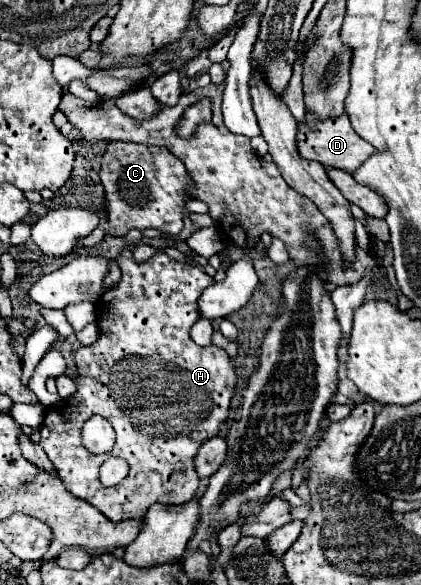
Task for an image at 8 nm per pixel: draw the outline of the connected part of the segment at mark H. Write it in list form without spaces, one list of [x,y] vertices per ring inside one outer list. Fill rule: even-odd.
[[[124,250],[124,252],[118,254],[116,262],[118,262],[120,268],[122,268],[122,278],[120,278],[120,282],[118,282],[114,288],[104,290],[102,296],[100,296],[98,302],[96,302],[100,338],[98,338],[98,342],[94,342],[92,346],[82,346],[82,348],[76,352],[78,374],[76,374],[74,380],[76,380],[76,384],[78,384],[78,392],[76,392],[74,396],[66,398],[66,400],[60,400],[56,406],[48,408],[48,412],[46,412],[46,416],[44,416],[44,422],[42,422],[42,426],[40,426],[40,446],[44,448],[44,452],[46,452],[46,456],[52,460],[52,464],[56,466],[58,476],[62,478],[64,486],[68,488],[68,492],[72,492],[72,496],[76,496],[76,498],[80,498],[80,500],[86,500],[88,504],[96,506],[108,520],[114,520],[114,522],[118,522],[118,520],[128,520],[128,518],[132,518],[132,516],[144,516],[144,514],[148,512],[148,508],[150,508],[152,504],[156,504],[156,502],[160,502],[160,504],[184,504],[184,502],[188,502],[188,500],[194,498],[194,492],[196,492],[198,482],[200,482],[200,478],[198,478],[198,474],[196,474],[196,470],[194,470],[194,456],[196,456],[198,448],[200,448],[208,438],[214,438],[214,436],[220,432],[222,422],[226,422],[226,418],[228,418],[230,400],[232,400],[234,386],[236,386],[236,372],[234,372],[234,368],[232,368],[232,364],[230,364],[230,356],[228,356],[222,348],[216,348],[216,346],[212,346],[212,344],[210,344],[210,346],[198,346],[198,344],[194,344],[194,340],[190,338],[190,328],[192,328],[192,324],[200,318],[200,314],[198,314],[198,304],[196,304],[196,302],[198,302],[200,294],[214,282],[214,278],[210,278],[202,268],[198,268],[198,266],[194,266],[194,264],[184,264],[184,262],[172,260],[166,252],[156,252],[148,262],[136,264],[134,258],[132,258],[132,252],[130,252],[130,250]],[[94,414],[106,418],[106,420],[110,422],[110,426],[114,428],[114,432],[116,432],[116,444],[114,444],[114,448],[112,448],[108,454],[100,454],[100,456],[90,454],[90,452],[84,448],[84,444],[82,444],[82,426],[84,426],[84,422],[86,422],[90,416],[94,416]],[[110,456],[124,458],[124,460],[128,462],[128,466],[130,466],[128,476],[126,476],[120,484],[116,484],[116,486],[112,486],[112,488],[102,486],[100,478],[98,478],[98,468],[100,468],[102,462],[104,462],[106,458],[110,458]]]

